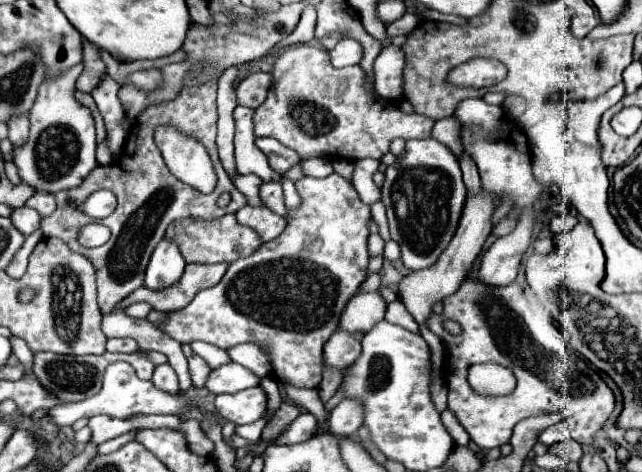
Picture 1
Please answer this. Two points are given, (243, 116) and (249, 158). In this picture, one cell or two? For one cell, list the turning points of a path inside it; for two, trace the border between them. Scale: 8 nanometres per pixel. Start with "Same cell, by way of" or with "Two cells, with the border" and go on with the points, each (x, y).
Same cell, by way of (247, 137)

